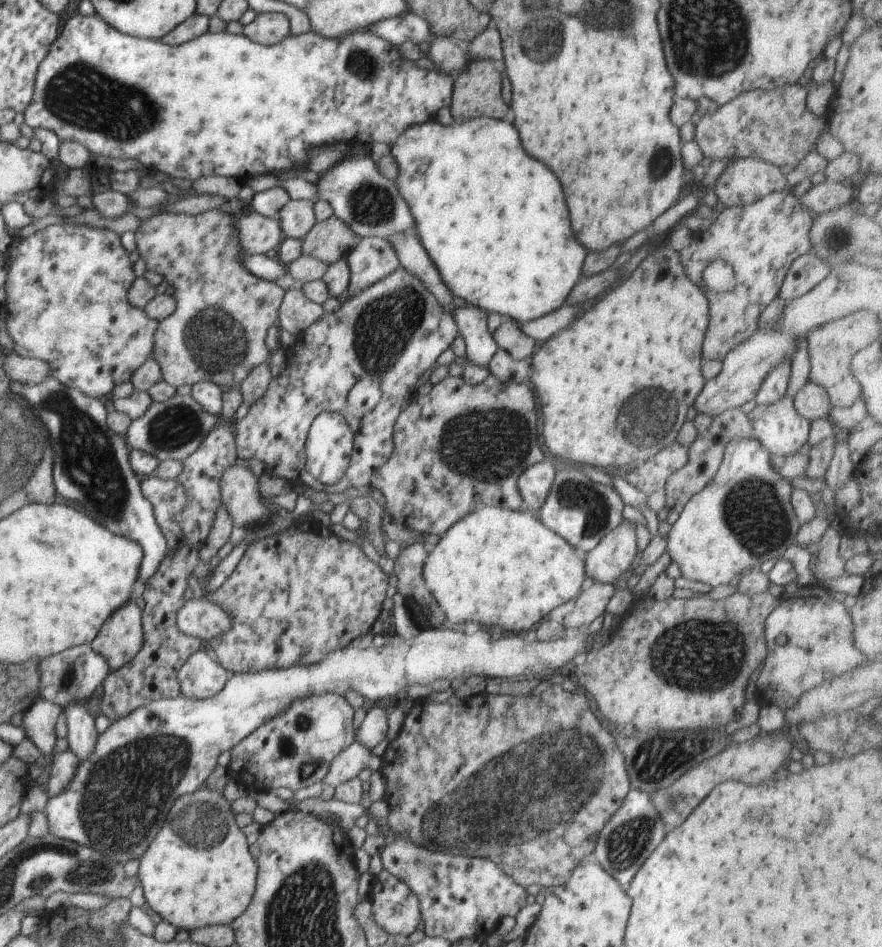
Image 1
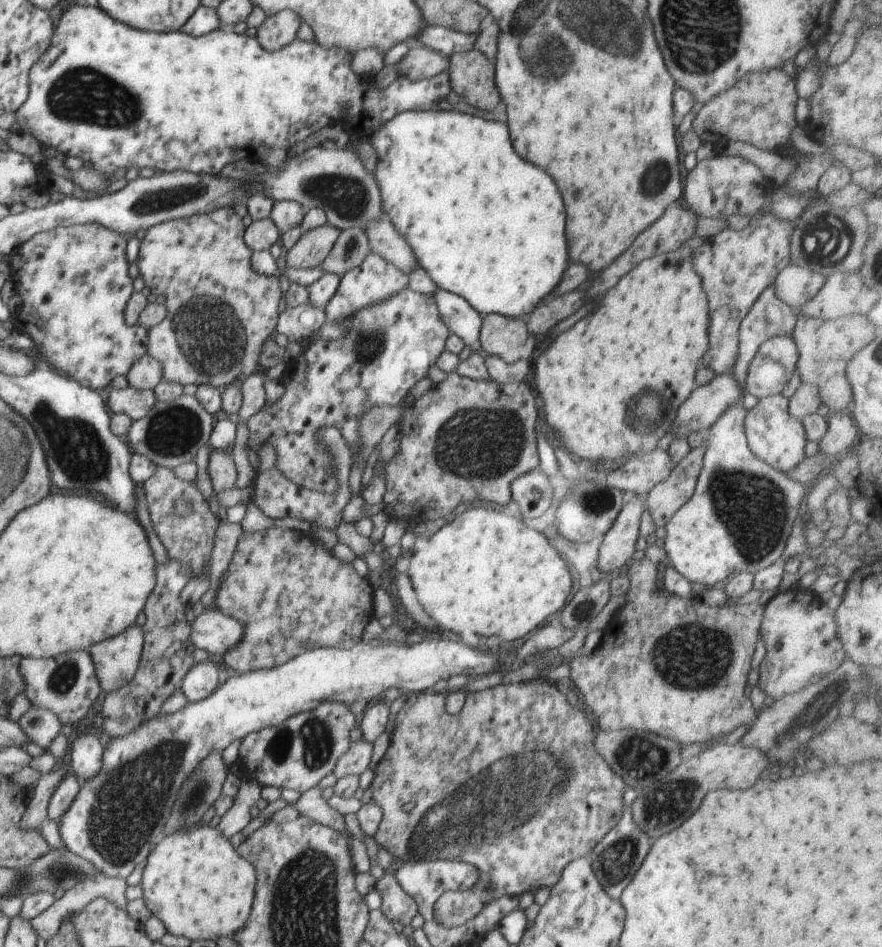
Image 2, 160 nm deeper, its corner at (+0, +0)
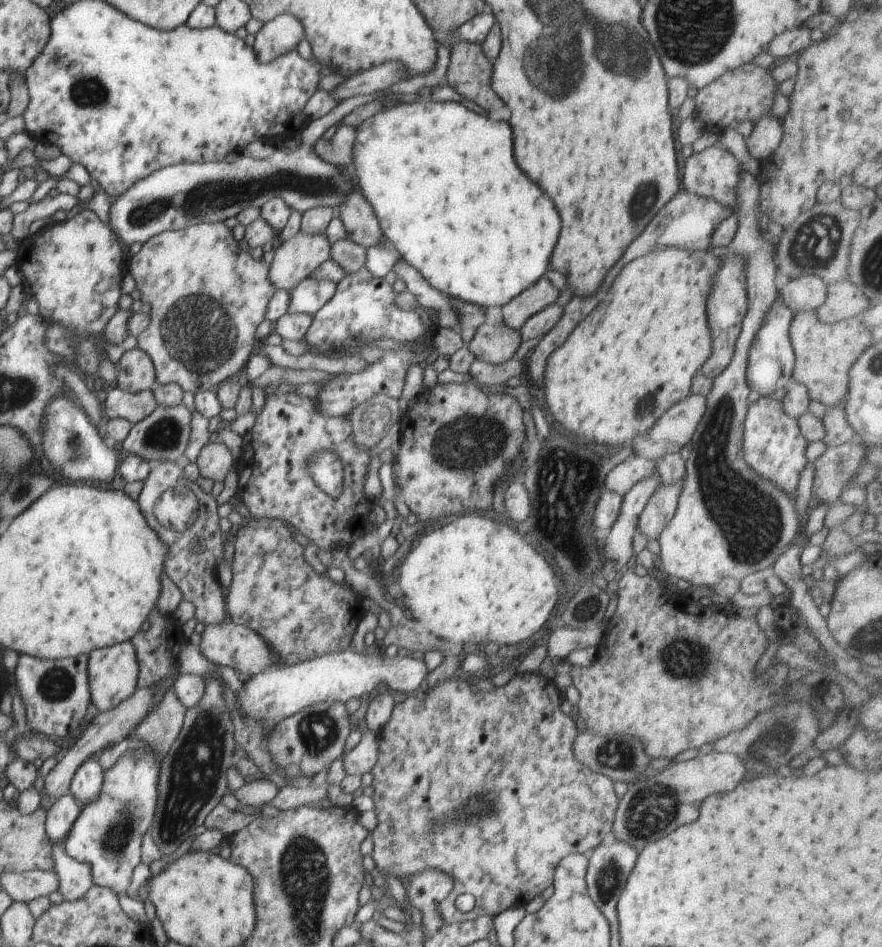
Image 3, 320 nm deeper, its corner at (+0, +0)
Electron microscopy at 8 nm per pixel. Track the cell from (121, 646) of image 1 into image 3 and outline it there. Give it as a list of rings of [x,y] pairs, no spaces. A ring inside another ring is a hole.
[[[126,641],[104,649],[94,649],[88,655],[87,669],[91,703],[96,706],[100,713],[113,709],[136,692],[139,687],[137,683],[139,664],[132,641]]]

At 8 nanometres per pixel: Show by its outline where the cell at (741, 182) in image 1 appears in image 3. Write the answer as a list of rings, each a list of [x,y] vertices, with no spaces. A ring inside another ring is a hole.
[[[715,144],[701,152],[693,152],[684,164],[681,186],[692,194],[707,196],[721,202],[724,208],[736,210],[736,187],[739,185],[740,163],[722,146]]]

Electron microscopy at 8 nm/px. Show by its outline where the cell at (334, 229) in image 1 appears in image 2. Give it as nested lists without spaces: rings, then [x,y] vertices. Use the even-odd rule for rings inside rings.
[[[326,224],[303,233],[287,251],[287,266],[296,269],[322,266],[324,259],[334,252],[334,244],[341,232]]]

